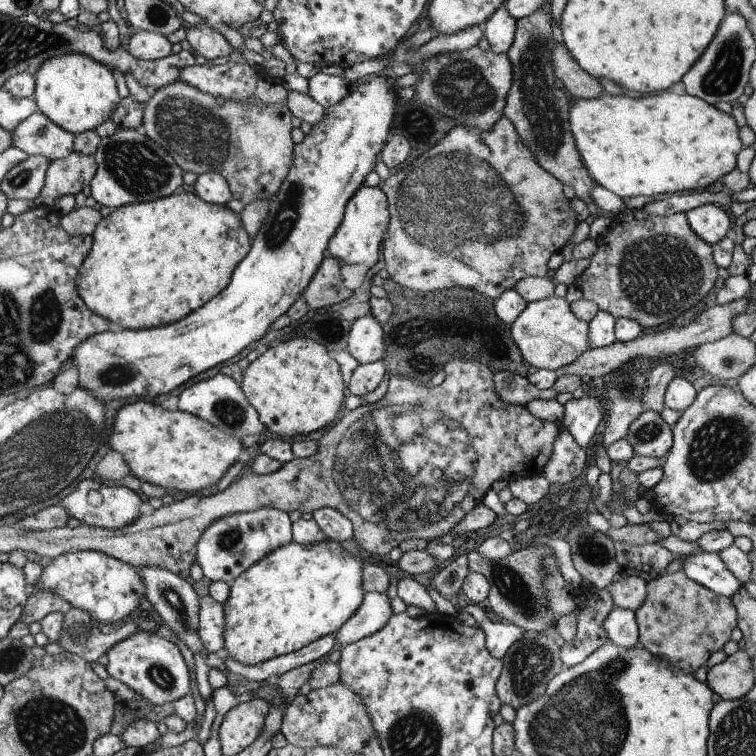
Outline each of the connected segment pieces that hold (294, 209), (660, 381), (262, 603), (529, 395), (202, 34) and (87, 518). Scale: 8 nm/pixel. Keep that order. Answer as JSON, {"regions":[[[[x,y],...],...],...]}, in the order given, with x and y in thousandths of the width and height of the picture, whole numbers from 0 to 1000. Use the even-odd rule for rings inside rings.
{"regions":[[[[499,99],[476,108],[474,116],[464,118],[450,135],[431,142],[429,156],[413,167],[399,188],[388,193],[382,230],[365,259],[357,265],[354,286],[333,316],[333,331],[313,352],[302,381],[266,409],[228,430],[188,437],[149,434],[108,451],[97,463],[94,474],[104,489],[104,512],[136,532],[153,526],[197,526],[206,530],[251,500],[302,479],[317,468],[320,460],[345,450],[357,429],[368,418],[381,414],[384,405],[401,392],[429,344],[437,316],[455,288],[459,267],[480,246],[487,230],[495,226],[497,212],[519,176],[516,169],[526,138],[529,132],[521,110],[516,110],[513,102]]],[[[872,480],[856,497],[854,515],[849,520],[852,544],[873,546],[880,540],[880,516],[893,499],[888,480]]],[[[439,714],[414,721],[398,721],[386,716],[384,720],[372,722],[370,726],[361,728],[360,731],[347,739],[347,743],[341,742],[339,746],[331,749],[328,754],[316,759],[307,769],[307,772],[303,774],[304,786],[295,799],[298,808],[296,857],[299,857],[299,862],[302,862],[303,869],[325,881],[344,880],[348,876],[360,873],[361,870],[368,870],[369,868],[392,862],[393,860],[407,854],[413,848],[421,847],[427,841],[444,837],[446,833],[450,833],[450,829],[470,811],[470,807],[474,807],[474,803],[479,799],[479,792],[484,786],[478,769],[481,746],[484,746],[484,739],[480,733],[475,733],[474,737],[470,737],[459,728],[455,728],[450,718]]],[[[676,491],[657,492],[652,497],[659,524],[671,533],[696,537],[706,528],[735,528],[738,517],[734,512],[713,515],[697,499],[677,493]]],[[[270,28],[259,33],[246,33],[246,42],[254,66],[270,74],[275,82],[286,77],[299,77],[307,69],[302,52]]],[[[111,635],[90,656],[86,656],[79,669],[87,672],[93,684],[102,685],[108,693],[135,697],[139,700],[163,700],[177,692],[185,680],[188,661],[185,655],[168,644],[155,646],[135,635]]]]}

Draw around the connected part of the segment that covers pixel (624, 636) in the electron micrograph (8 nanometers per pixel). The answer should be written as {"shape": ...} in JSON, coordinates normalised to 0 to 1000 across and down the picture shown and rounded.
{"shape":[[[823,803],[812,804],[798,823],[804,847],[821,856],[840,856],[845,849],[845,828],[840,808]]]}

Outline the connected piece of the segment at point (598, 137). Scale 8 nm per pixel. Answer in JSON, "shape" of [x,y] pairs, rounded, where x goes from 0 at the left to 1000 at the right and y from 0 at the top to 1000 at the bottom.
{"shape":[[[892,118],[873,127],[833,130],[796,124],[787,131],[757,131],[753,160],[771,216],[786,241],[813,254],[821,263],[833,259],[870,259],[907,251],[938,249],[975,222],[975,206],[983,197],[978,167],[970,152],[951,146],[918,126],[897,126]]]}

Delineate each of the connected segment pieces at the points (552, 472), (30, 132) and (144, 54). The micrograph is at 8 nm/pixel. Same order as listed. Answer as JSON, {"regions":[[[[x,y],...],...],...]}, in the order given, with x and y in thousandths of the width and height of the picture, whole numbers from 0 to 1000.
{"regions":[[[[742,563],[742,573],[731,587],[728,608],[717,630],[722,631],[728,640],[751,640],[766,630],[774,630],[779,610],[783,610],[782,595],[769,594],[755,571]]],[[[52,146],[24,163],[15,181],[16,193],[30,198],[40,208],[56,205],[66,214],[87,209],[99,198],[99,180]]],[[[204,41],[180,42],[171,50],[168,67],[179,77],[189,81],[209,81],[225,73],[228,58],[221,48]]]]}

